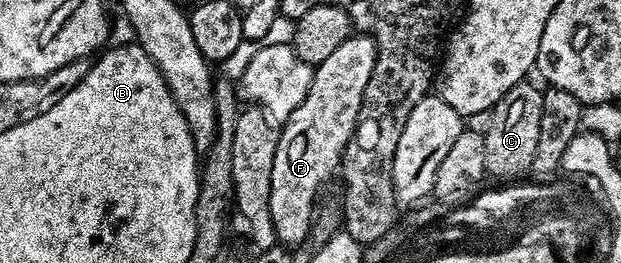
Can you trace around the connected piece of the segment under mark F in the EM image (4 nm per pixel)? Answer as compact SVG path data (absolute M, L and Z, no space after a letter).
M351 35L344 43L340 43L340 47L336 47L336 51L332 51L332 55L328 55L328 59L324 59L319 63L319 65L315 68L314 71L314 78L312 79L312 87L308 87L308 95L304 95L304 103L300 103L300 107L296 107L296 111L292 111L292 115L286 120L285 125L281 126L279 135L278 135L278 146L276 147L276 159L272 163L272 199L270 200L270 206L272 207L272 223L276 227L276 235L278 236L279 242L283 246L286 247L298 247L302 240L305 239L306 236L309 235L310 229L312 233L312 226L315 224L316 221L316 208L314 209L314 200L318 197L318 192L322 189L322 184L325 183L326 180L329 179L330 176L335 176L336 170L339 168L342 155L346 151L346 144L350 142L350 136L353 135L355 127L358 125L358 116L360 115L360 107L362 106L362 100L364 99L364 91L368 87L368 79L372 79L372 67L376 67L376 55L378 54L378 49L374 45L374 41L372 38L365 36L365 35Z

